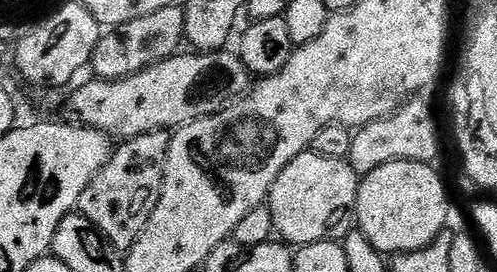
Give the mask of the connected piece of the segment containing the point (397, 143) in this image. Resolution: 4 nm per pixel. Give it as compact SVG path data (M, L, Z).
M411 99L402 108L379 121L361 126L354 133L352 151L349 155L350 166L360 175L384 167L384 163L393 161L433 162L438 153L438 129L434 126L434 113L422 102L422 99Z

